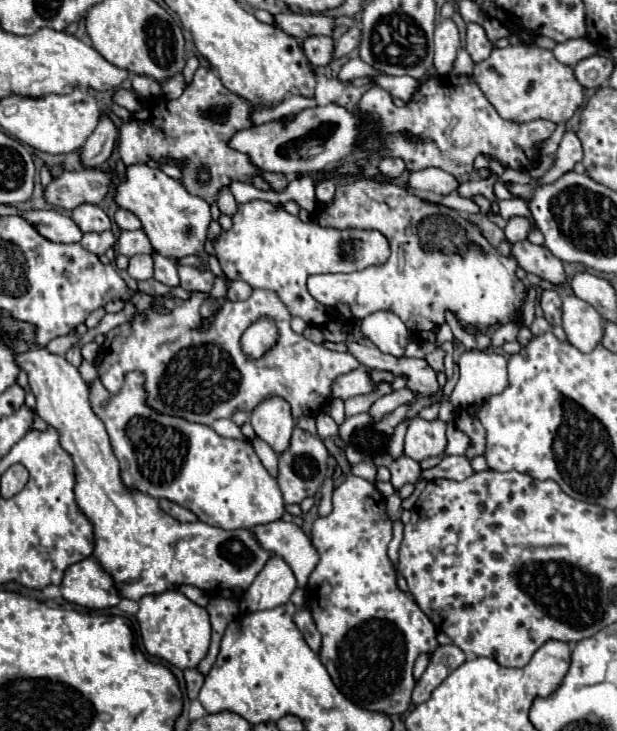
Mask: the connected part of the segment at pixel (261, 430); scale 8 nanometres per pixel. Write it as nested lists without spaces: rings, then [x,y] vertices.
[[[272,398],[258,404],[250,416],[250,424],[260,440],[264,440],[276,454],[282,454],[290,446],[290,434],[294,430],[294,418],[290,406],[282,398]]]

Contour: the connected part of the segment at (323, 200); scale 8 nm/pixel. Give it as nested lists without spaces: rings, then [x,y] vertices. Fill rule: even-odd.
[[[332,180],[320,182],[320,184],[316,186],[316,198],[318,198],[320,204],[324,204],[324,206],[332,204],[332,200],[334,200],[334,192],[336,192],[336,186],[334,186]]]

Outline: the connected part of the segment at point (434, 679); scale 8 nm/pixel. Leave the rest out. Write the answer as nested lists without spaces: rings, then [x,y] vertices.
[[[452,644],[452,646],[438,646],[432,652],[430,664],[426,668],[426,672],[422,674],[420,682],[416,684],[414,692],[412,692],[412,702],[418,706],[422,702],[426,702],[426,698],[430,698],[432,690],[444,682],[460,664],[464,662],[464,652]]]

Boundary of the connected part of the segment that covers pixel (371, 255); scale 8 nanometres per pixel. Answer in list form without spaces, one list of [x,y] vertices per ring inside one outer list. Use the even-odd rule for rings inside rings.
[[[262,200],[238,204],[232,216],[234,226],[222,232],[214,250],[228,280],[244,280],[252,288],[266,288],[278,292],[292,316],[300,316],[310,324],[310,314],[304,306],[312,306],[314,300],[306,288],[306,280],[312,274],[348,274],[368,266],[382,266],[390,256],[390,244],[378,230],[336,230],[324,228],[316,222],[300,222],[298,216],[288,214],[282,206],[272,206]],[[340,240],[354,240],[356,260],[344,260],[340,256]]]

